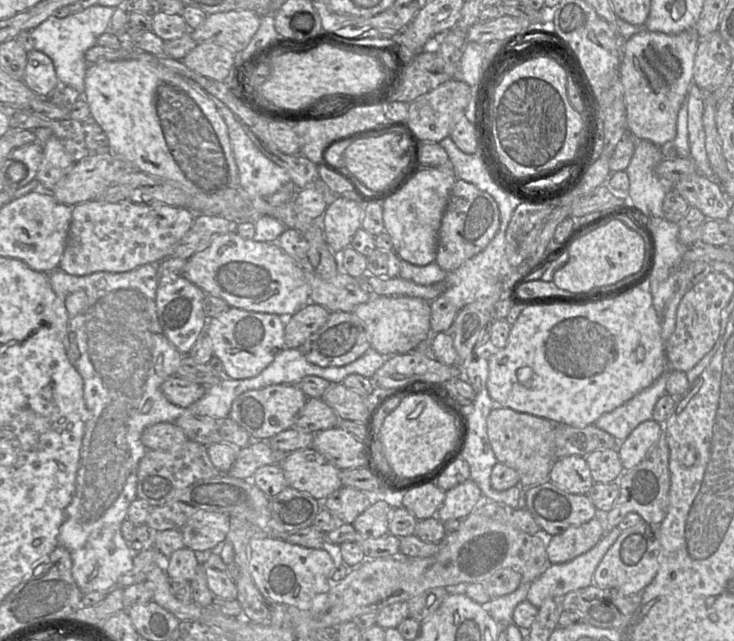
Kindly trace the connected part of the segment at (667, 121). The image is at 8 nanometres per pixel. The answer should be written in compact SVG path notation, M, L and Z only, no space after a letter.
M695 28L676 35L642 31L627 41L621 38L619 79L623 86L627 127L636 140L648 140L663 147L675 139L678 112L693 84L698 42Z

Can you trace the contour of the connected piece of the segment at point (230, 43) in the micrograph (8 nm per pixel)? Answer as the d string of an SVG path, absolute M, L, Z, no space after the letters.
M231 10L207 15L205 21L189 33L197 44L214 42L234 53L244 50L258 30L261 17L251 10Z

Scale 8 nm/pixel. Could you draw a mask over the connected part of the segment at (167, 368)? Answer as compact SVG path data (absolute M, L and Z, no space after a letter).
M146 264L138 268L135 268L131 271L122 273L96 272L85 276L73 276L65 273L59 268L49 273L49 281L56 295L56 299L53 304L53 309L59 318L68 318L66 326L66 336L64 338L66 354L70 363L74 366L74 368L82 377L84 384L86 421L85 432L80 449L79 467L76 475L76 488L70 504L65 509L65 519L62 525L60 526L58 533L58 546L64 547L70 553L72 559L72 577L83 595L86 595L90 592L109 593L110 590L118 582L119 578L132 569L134 559L136 555L139 553L127 547L126 541L124 540L121 533L121 525L123 521L127 519L127 510L129 505L135 499L137 499L136 487L138 464L147 452L147 448L141 442L141 435L145 428L161 422L173 423L179 417L183 416L209 416L212 418L226 418L229 417L233 401L242 393L247 392L249 390L261 389L271 385L296 384L306 376L317 376L329 381L330 383L336 384L342 383L344 379L350 374L359 374L368 379L371 379L375 372L390 357L382 355L371 348L360 358L351 362L348 365L340 367L320 367L318 365L308 362L299 348L284 348L275 356L273 361L257 376L241 380L233 380L229 378L221 379L221 381L218 384L206 387L206 392L204 396L189 407L182 408L180 406L176 406L165 397L161 390L161 386L167 379L175 376L177 369L184 356L163 334L162 328L158 320L156 310L156 292L159 287L157 271L158 266L156 264Z

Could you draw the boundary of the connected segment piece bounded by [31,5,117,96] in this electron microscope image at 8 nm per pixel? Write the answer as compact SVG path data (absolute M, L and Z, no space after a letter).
M93 5L65 18L50 16L31 30L35 50L46 54L53 62L59 84L71 86L84 96L84 77L87 69L85 53L94 47L100 35L108 31L117 7Z

